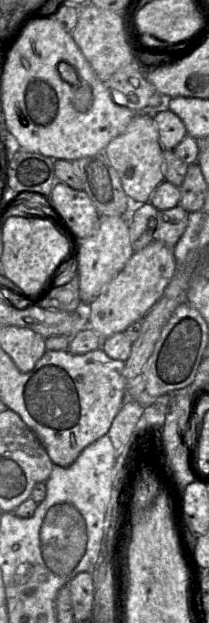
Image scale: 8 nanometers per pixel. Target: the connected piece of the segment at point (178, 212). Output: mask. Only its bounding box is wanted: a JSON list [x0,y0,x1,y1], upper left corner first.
[154,206,189,248]

